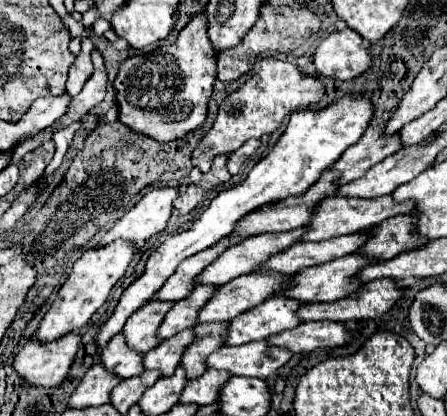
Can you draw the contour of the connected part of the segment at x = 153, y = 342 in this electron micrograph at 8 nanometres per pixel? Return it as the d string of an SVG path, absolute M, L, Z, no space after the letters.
M155 299L143 305L139 311L135 311L129 323L125 323L123 327L127 345L139 353L145 353L145 351L151 351L151 347L157 347L161 343L157 335L157 327L161 325L161 319L165 319L165 315L169 313L169 307L173 307L173 303Z

